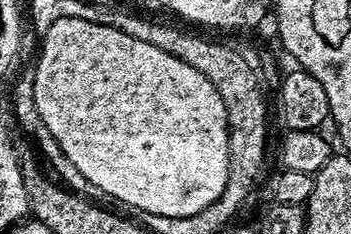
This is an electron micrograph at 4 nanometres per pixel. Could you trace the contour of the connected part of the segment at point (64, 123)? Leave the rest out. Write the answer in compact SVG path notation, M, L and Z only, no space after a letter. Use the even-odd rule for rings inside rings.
M81 18L58 19L49 28L46 35L42 37L43 49L39 52L39 65L35 68L33 79L35 81L36 108L40 111L41 118L49 128L49 134L53 134L55 141L61 146L61 150L93 182L93 186L101 186L105 194L112 201L120 200L131 208L140 208L147 212L148 217L167 216L177 218L178 216L192 216L201 210L205 210L213 202L219 200L219 196L225 190L227 179L231 176L231 151L229 150L229 138L227 137L227 107L217 94L213 82L205 78L193 66L181 62L173 54L161 50L157 46L149 46L149 42L137 42L137 38L129 38L116 28L110 28L97 22L85 22Z

